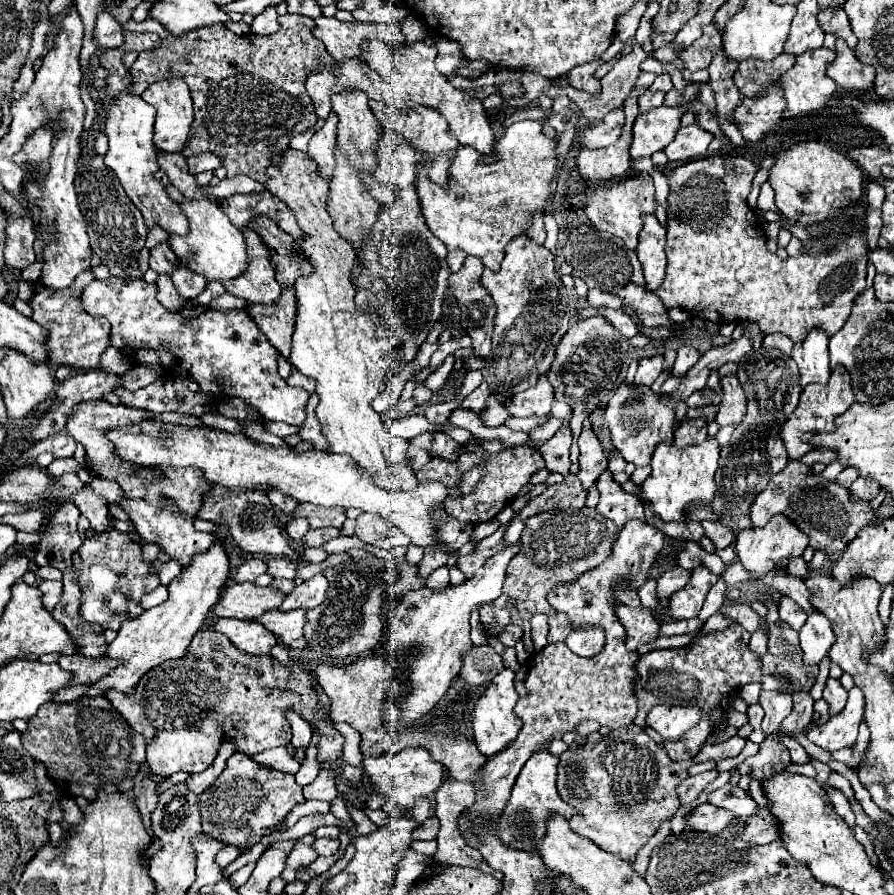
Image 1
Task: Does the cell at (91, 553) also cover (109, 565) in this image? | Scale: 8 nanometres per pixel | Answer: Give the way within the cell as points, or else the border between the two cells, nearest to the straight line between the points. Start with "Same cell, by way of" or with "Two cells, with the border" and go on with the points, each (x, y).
Same cell, by way of (99, 560)

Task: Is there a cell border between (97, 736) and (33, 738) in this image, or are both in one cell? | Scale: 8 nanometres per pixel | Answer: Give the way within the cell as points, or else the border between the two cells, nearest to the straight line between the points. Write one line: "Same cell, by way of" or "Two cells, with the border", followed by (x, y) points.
Same cell, by way of (66, 738)

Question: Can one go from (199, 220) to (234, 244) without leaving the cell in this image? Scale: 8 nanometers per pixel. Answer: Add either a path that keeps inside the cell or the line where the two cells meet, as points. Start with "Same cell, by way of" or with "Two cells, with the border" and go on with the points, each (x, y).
Same cell, by way of (212, 241)

